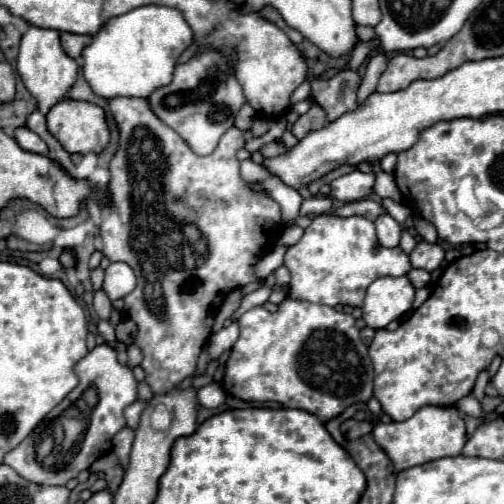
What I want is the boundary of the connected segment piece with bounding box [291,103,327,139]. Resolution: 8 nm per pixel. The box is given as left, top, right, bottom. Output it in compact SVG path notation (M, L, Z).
M313 103L311 109L293 123L293 129L291 131L293 131L293 135L297 139L303 139L309 131L321 129L325 125L327 125L327 113L325 113L325 109L319 103Z

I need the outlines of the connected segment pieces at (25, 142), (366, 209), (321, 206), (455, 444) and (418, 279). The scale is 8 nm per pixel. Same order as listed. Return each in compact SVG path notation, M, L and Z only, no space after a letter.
M19 127L19 129L15 131L15 141L17 141L25 151L39 153L39 155L47 155L47 153L49 153L45 141L41 141L41 137L37 137L37 133L29 131L27 127Z
M359 199L359 201L351 201L351 203L345 203L341 205L339 209L335 209L331 215L337 215L337 217L351 217L351 215L363 215L371 221L375 221L379 215L383 215L385 209L371 201L371 199Z
M309 197L303 201L301 205L301 215L323 215L323 213L329 213L331 211L331 197Z
M421 407L407 421L401 421L401 423L393 421L387 425L379 423L373 429L373 439L387 453L395 473L401 473L403 469L423 465L427 461L435 461L441 457L461 455L463 445L467 441L465 423L461 419L461 413L455 407Z
M411 269L411 271L407 273L407 277L409 277L409 281L411 281L411 285L413 285L415 289L423 289L423 287L427 287L429 281L431 281L431 275L429 275L427 271L423 271L423 269Z

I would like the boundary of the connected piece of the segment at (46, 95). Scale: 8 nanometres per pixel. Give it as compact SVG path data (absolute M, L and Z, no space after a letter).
M31 25L29 31L21 39L19 59L17 59L17 71L29 89L29 93L37 99L37 107L41 113L49 113L53 105L57 105L61 99L65 99L65 93L73 87L77 81L79 65L75 59L71 59L59 43L59 31L53 29L41 29Z

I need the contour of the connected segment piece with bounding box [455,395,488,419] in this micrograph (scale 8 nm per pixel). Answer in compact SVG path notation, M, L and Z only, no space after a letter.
M467 395L467 397L460 399L455 406L466 415L483 419L488 417L488 413L483 411L480 402L473 395Z

